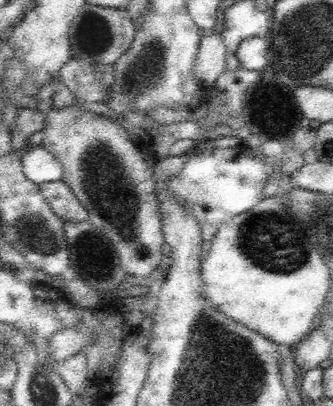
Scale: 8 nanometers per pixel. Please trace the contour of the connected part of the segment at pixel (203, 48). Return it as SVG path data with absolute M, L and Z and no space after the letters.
M203 32L199 41L193 76L199 79L207 90L211 90L218 76L226 69L228 51L219 33Z

